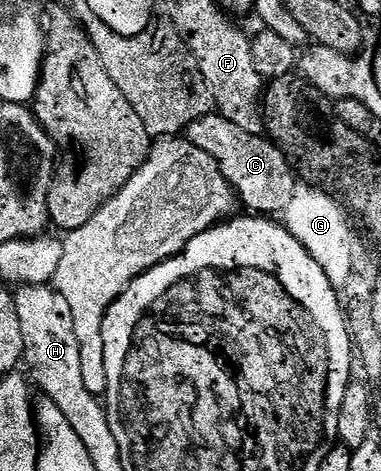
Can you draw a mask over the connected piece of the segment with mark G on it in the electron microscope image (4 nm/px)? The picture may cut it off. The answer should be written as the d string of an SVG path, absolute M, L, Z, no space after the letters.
M305 182L298 183L283 213L285 228L311 254L311 258L323 266L323 274L327 274L333 287L338 290L345 285L347 278L353 276L353 259L357 256L357 248L353 245L353 228L345 215L346 209L326 189Z

